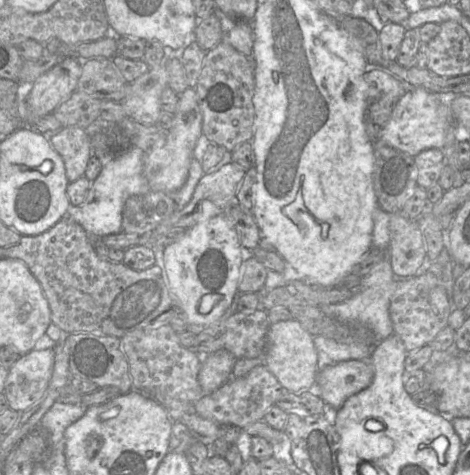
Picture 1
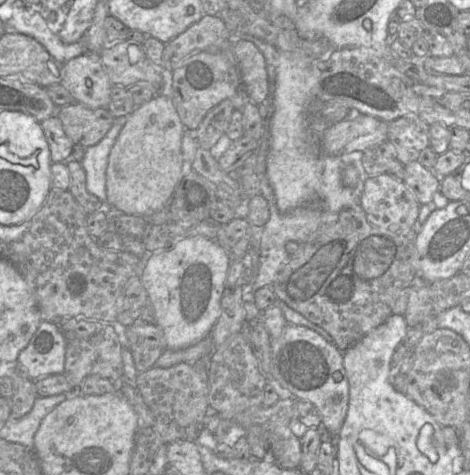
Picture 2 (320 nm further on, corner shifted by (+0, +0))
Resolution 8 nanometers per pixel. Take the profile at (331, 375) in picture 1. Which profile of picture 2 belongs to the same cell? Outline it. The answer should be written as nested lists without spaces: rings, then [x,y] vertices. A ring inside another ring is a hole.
[[[288,323],[278,338],[271,339],[274,377],[295,399],[306,400],[318,409],[322,426],[338,436],[347,415],[349,384],[343,366],[343,352],[321,335],[305,326]]]

